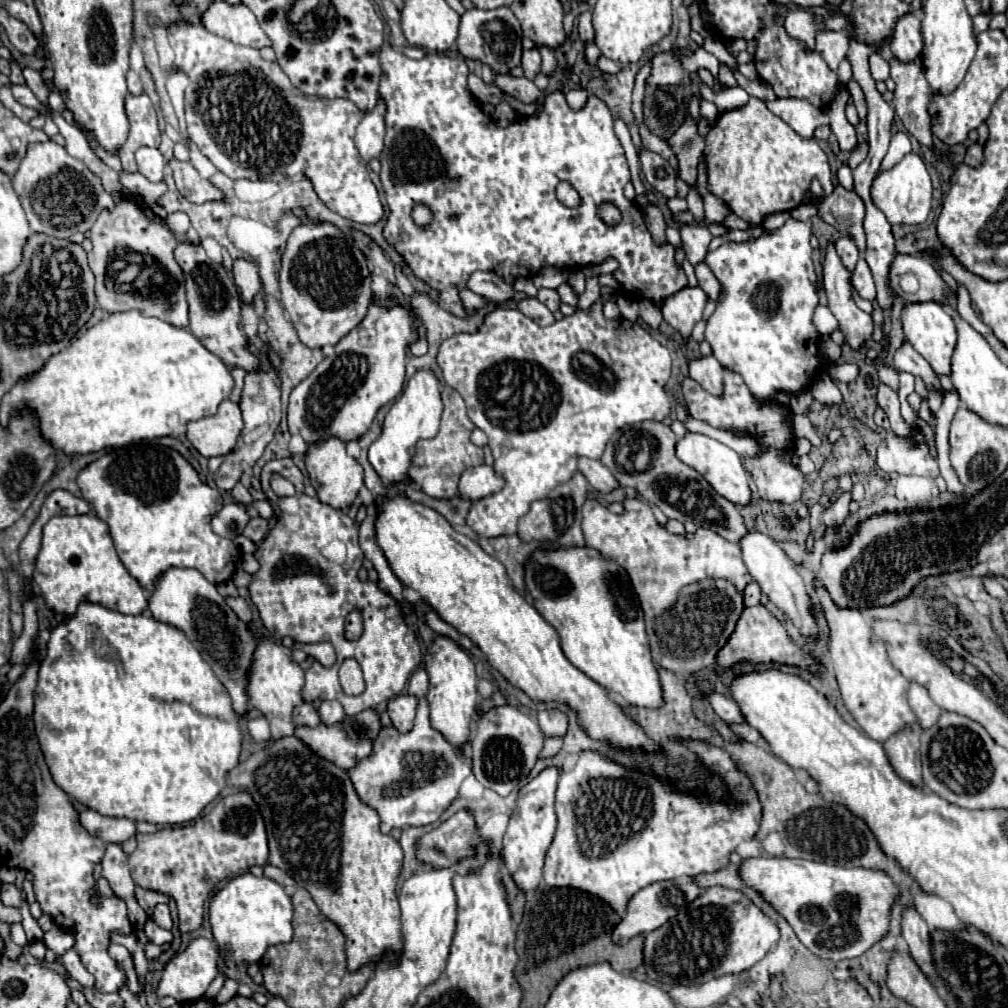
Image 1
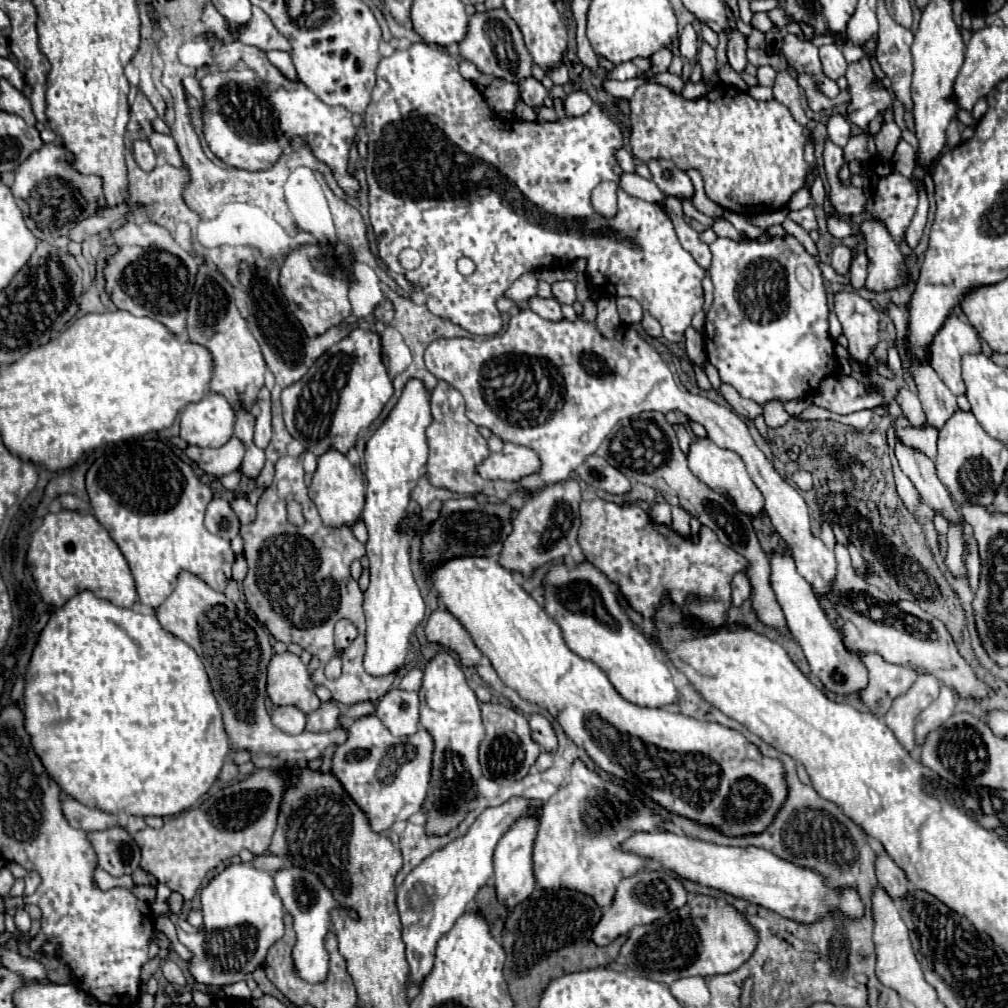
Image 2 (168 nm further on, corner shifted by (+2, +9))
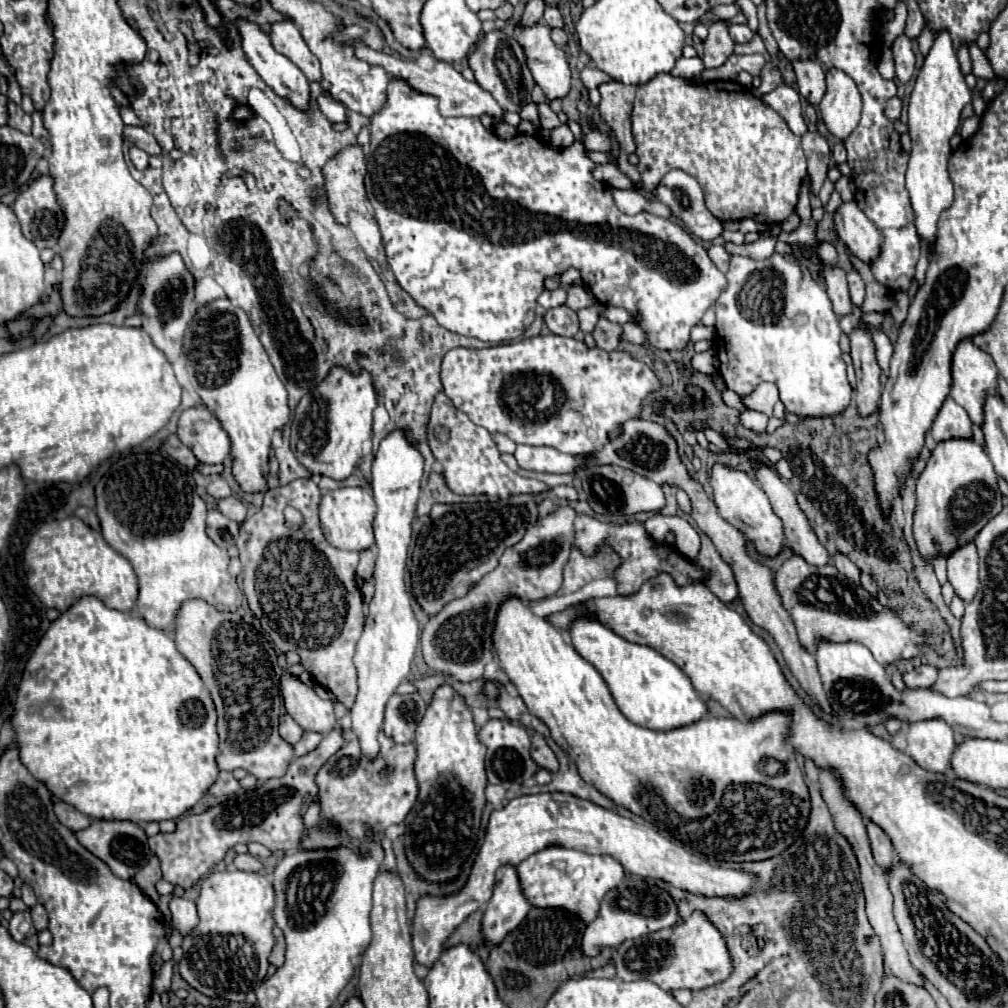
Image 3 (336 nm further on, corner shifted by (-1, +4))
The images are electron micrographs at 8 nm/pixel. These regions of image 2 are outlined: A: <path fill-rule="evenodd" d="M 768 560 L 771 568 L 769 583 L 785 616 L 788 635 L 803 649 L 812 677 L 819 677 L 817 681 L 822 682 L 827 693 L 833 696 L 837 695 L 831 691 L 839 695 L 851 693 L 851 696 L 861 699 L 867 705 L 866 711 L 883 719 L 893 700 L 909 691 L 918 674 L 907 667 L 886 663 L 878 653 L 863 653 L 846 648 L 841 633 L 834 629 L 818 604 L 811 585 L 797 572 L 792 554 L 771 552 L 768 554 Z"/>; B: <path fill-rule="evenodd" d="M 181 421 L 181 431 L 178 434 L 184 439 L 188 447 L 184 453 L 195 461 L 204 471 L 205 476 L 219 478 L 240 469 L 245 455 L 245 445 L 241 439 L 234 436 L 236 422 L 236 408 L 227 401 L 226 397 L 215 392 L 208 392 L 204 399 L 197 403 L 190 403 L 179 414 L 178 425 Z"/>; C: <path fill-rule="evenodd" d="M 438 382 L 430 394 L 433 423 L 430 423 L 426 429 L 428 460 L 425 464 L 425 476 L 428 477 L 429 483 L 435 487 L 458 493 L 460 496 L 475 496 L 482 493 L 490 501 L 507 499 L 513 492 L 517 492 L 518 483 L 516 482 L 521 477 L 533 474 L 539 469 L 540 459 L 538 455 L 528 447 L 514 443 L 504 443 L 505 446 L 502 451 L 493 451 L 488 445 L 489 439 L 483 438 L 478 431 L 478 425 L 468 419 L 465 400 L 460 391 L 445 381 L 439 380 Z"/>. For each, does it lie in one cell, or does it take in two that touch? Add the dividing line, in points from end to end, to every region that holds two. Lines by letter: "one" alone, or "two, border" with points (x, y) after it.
A: two, border (849, 652), (852, 652), (859, 659), (867, 674), (866, 684), (854, 696)
B: two, border (233, 436), (221, 446), (188, 446)
C: two, border (492, 450), (475, 467), (475, 470), (486, 479), (515, 482)

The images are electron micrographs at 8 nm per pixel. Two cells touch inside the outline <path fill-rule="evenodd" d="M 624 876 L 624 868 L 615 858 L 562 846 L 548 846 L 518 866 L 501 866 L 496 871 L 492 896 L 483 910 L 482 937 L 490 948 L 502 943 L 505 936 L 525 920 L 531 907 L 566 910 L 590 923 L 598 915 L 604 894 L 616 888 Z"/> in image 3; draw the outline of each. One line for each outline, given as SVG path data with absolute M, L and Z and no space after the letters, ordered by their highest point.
M548 846L515 866L520 888L531 907L566 910L585 923L595 920L600 901L625 876L620 862L608 855L592 855L562 846Z
M501 866L496 871L492 896L483 910L481 932L487 946L491 948L502 943L505 936L525 920L530 908L531 905L520 888L515 866Z

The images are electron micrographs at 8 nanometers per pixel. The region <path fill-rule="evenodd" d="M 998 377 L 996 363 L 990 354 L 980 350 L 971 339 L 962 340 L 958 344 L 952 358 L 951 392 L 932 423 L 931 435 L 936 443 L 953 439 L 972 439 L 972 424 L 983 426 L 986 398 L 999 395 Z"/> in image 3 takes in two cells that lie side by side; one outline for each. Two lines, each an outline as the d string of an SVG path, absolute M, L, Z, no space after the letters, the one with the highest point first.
M962 340L952 358L952 386L950 396L954 402L962 406L973 424L983 426L984 423L984 404L988 396L999 395L998 377L996 363L990 354L980 350L978 346L969 340Z
M948 395L932 423L931 435L936 443L953 439L972 439L972 424L966 410Z

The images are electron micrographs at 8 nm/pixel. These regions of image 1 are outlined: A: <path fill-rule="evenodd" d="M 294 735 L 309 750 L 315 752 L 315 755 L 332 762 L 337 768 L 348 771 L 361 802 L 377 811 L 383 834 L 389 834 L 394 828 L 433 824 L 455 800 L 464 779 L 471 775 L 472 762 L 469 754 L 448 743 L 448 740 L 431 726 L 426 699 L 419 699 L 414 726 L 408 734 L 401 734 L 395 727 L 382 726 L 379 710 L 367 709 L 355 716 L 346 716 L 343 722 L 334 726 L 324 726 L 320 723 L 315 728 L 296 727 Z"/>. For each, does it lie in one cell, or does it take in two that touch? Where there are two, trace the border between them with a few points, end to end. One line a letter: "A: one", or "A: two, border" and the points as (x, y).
A: two, border (382, 727), (376, 733), (376, 738), (371, 744), (371, 751), (347, 770)

